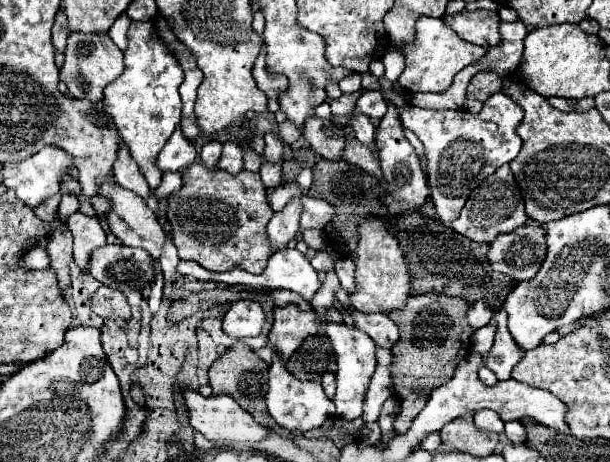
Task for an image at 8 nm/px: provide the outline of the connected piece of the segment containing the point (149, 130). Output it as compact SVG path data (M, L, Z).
M132 21L130 29L128 29L128 47L124 49L124 73L104 89L104 111L112 117L114 127L120 135L120 139L128 145L134 161L140 165L140 171L146 179L146 183L150 185L152 197L160 203L160 215L158 221L166 233L166 243L162 249L162 255L158 257L162 271L164 271L164 279L172 281L174 273L176 273L176 265L178 265L178 255L176 255L176 247L172 243L172 237L166 229L166 199L156 197L154 191L162 181L162 171L156 165L156 157L162 151L162 147L166 145L166 141L170 139L170 135L176 129L176 123L180 123L180 115L182 115L182 101L180 101L180 93L178 87L184 81L184 71L176 59L176 55L164 45L164 41L158 37L156 27L152 21Z

